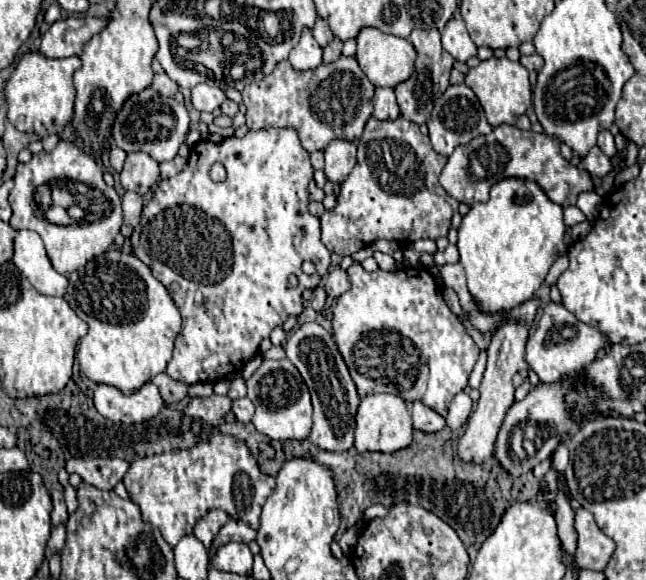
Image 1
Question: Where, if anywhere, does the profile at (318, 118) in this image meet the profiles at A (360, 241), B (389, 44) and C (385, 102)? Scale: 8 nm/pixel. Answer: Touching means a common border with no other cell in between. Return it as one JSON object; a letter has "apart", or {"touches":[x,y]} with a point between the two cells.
{"A":{"touches":[363,128]},"B":{"touches":[363,72]},"C":{"touches":[372,101]}}

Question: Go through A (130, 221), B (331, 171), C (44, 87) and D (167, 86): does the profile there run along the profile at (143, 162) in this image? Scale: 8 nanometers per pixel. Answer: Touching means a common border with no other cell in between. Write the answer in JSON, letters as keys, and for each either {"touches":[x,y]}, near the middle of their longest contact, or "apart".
{"A":{"touches":[135,191]},"B":"apart","C":"apart","D":"apart"}

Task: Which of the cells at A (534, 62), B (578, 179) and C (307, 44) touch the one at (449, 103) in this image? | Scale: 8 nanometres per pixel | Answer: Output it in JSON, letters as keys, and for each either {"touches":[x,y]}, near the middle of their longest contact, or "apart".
{"A":"apart","B":{"touches":[469,141]},"C":"apart"}

